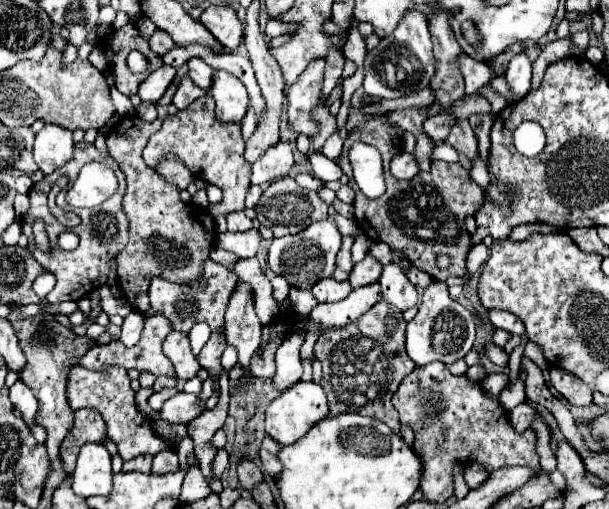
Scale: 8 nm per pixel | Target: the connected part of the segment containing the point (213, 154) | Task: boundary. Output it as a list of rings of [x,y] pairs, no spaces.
[[[203,95],[195,99],[187,109],[181,109],[163,121],[163,127],[149,139],[147,147],[143,149],[143,159],[149,167],[157,167],[165,159],[165,155],[173,155],[181,163],[185,163],[191,173],[203,177],[203,181],[211,185],[217,185],[223,191],[223,201],[217,205],[209,205],[207,211],[213,217],[225,217],[233,211],[243,211],[245,195],[251,187],[251,165],[243,157],[245,143],[239,131],[241,125],[237,123],[219,123],[215,119],[215,101],[211,99],[211,95]]]

